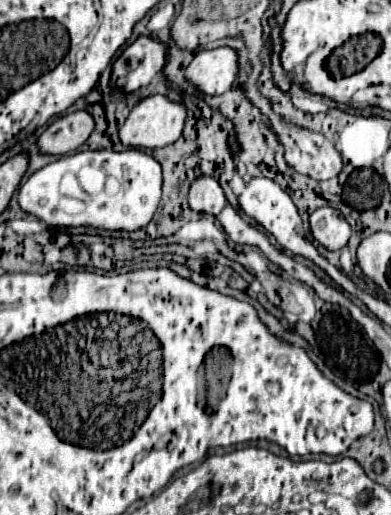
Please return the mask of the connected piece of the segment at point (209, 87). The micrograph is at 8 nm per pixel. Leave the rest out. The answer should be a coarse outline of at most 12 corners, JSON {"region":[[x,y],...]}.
{"region":[[233,48],[199,50],[185,80],[219,96],[237,78]]}

